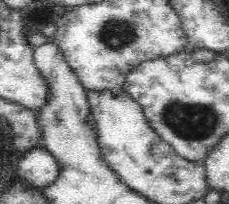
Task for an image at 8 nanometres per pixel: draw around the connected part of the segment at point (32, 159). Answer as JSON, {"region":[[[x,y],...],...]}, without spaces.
{"region":[[[30,148],[17,161],[17,175],[32,186],[45,188],[58,177],[58,161],[46,148]]]}

